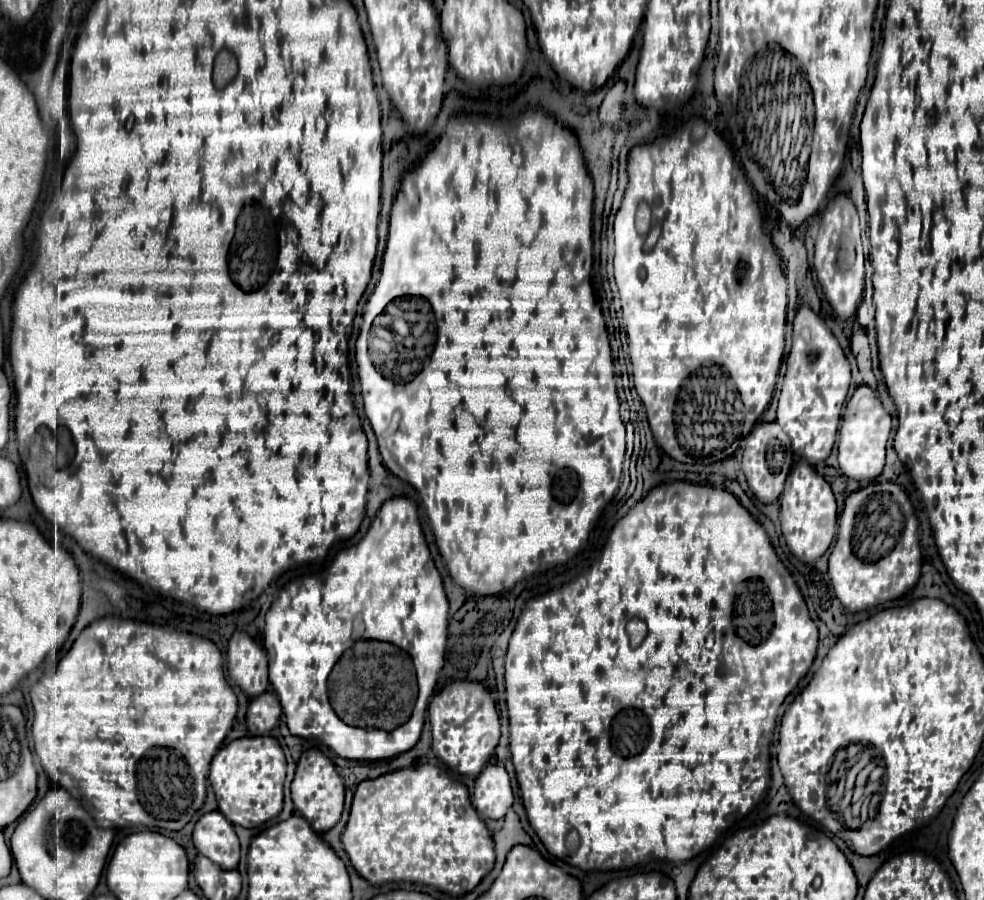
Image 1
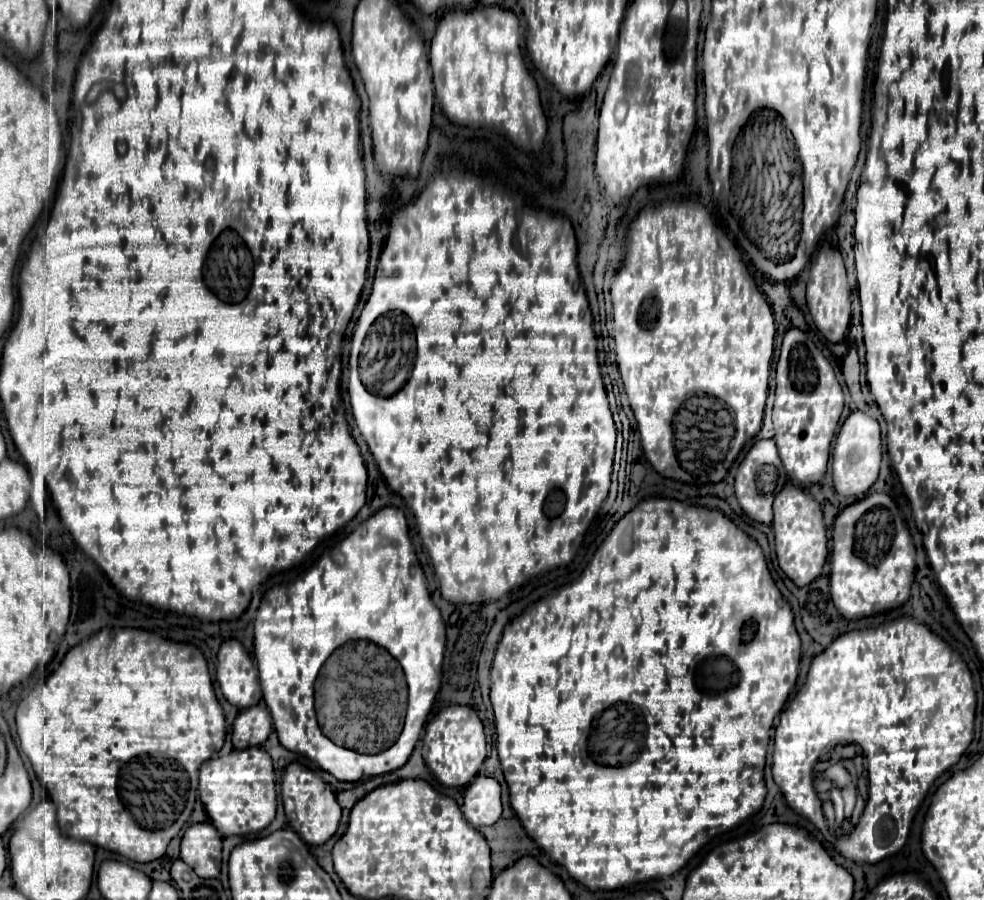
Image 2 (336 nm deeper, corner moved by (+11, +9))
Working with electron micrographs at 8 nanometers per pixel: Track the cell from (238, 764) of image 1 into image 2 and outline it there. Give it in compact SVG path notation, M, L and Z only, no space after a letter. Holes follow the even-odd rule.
M251 746L203 762L199 768L199 798L205 804L209 822L221 836L247 836L263 830L275 818L277 804L271 756L261 746Z

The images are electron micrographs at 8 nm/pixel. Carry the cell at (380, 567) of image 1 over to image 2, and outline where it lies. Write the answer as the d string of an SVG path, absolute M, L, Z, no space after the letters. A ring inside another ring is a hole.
M385 506L371 518L361 522L337 548L321 556L321 560L301 580L271 588L263 596L255 620L255 660L259 668L263 698L273 716L273 726L279 734L279 742L287 750L309 756L319 768L331 772L341 782L357 782L363 776L379 776L397 770L407 762L441 686L443 652L445 624L441 620L439 608L431 600L423 570L415 558L405 514L395 506ZM347 640L371 640L387 648L391 656L401 662L407 678L408 707L403 732L389 750L379 754L359 754L355 750L337 746L321 732L317 724L313 687L319 668L331 656L331 652Z

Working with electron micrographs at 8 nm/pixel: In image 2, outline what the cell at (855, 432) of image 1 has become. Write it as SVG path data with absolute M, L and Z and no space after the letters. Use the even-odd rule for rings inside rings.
M853 410L841 424L833 448L833 486L841 496L863 498L877 480L881 466L881 430L879 422L861 410Z

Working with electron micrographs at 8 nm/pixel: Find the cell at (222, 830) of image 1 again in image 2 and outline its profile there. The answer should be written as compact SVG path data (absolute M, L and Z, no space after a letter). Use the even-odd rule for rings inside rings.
M191 824L181 840L181 860L203 878L217 878L221 872L221 840L213 824Z

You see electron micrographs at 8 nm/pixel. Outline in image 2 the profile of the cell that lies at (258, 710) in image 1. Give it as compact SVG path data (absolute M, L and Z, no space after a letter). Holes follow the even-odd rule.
M255 704L241 710L233 722L233 746L239 750L261 746L267 740L271 726L271 714L265 704Z

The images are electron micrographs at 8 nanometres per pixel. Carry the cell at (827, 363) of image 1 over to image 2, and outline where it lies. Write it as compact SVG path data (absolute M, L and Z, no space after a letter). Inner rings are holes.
M799 328L787 330L777 362L777 390L773 404L775 444L789 478L797 486L819 482L827 470L831 440L843 410L843 390L829 360Z

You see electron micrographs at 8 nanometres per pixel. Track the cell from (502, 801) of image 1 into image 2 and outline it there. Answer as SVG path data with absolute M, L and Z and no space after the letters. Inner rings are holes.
M475 776L465 790L463 816L473 828L491 826L501 818L501 786L491 776Z

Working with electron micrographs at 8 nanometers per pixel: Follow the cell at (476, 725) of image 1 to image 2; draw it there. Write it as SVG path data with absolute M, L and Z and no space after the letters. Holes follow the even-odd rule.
M451 704L439 710L425 726L423 758L443 786L469 784L477 776L485 760L485 746L487 746L487 738L483 732L483 722L479 720L477 712L471 706Z

